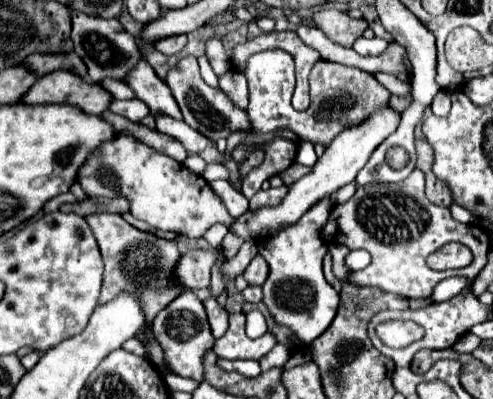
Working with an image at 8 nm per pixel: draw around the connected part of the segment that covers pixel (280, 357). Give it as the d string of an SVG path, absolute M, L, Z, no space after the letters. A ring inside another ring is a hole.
M277 344L273 348L273 352L267 354L267 362L261 362L261 368L269 370L271 364L273 364L273 368L281 368L289 358L291 358L291 350L285 344Z

